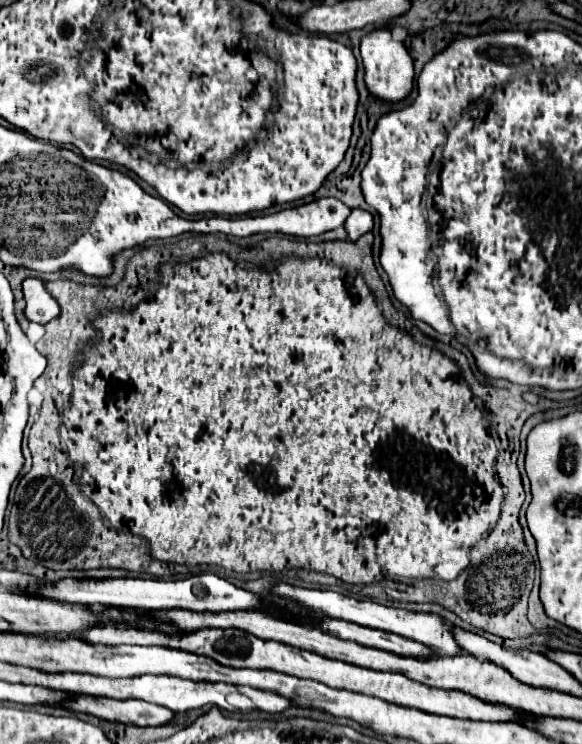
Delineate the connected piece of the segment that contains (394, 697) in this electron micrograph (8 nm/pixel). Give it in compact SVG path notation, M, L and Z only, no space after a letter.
M96 628L96 632L84 632L84 636L74 636L74 638L84 638L90 644L168 644L174 648L188 648L188 652L200 652L204 656L212 656L220 664L228 664L232 668L272 668L278 672L286 672L290 676L300 676L300 678L310 678L316 682L322 682L332 688L340 690L350 690L350 692L360 692L366 696L376 696L380 700L400 704L400 706L410 706L418 708L424 712L432 714L442 714L442 716L454 716L454 718L468 718L468 720L498 720L498 722L514 722L516 720L516 710L508 708L504 704L492 704L478 700L476 696L458 692L458 690L438 690L438 688L428 688L420 682L408 680L402 674L390 674L390 672L376 672L352 664L344 664L340 660L328 660L320 654L294 648L288 644L280 644L274 640L262 640L256 638L244 630L236 628L204 628L192 632L188 640L164 640L164 636L152 636L152 632L120 632L116 628Z

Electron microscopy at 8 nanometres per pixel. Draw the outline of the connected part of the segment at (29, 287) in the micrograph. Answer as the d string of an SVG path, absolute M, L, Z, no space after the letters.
M28 278L24 282L24 300L26 308L24 314L30 322L36 324L48 324L54 316L58 316L58 304L56 300L46 292L44 282L36 278Z

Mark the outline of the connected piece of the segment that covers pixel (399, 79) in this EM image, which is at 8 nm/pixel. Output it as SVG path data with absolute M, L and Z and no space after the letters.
M376 28L368 32L362 42L360 42L360 54L362 62L366 68L366 86L368 90L384 100L404 100L408 92L412 90L412 80L414 80L414 68L412 68L412 58L408 56L406 48L402 42L392 38L392 32L388 28Z

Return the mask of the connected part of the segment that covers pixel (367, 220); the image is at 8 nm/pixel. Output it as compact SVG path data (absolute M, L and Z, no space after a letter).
M352 210L344 222L344 228L348 232L348 240L358 240L362 234L370 232L372 226L374 226L372 214L366 210Z

